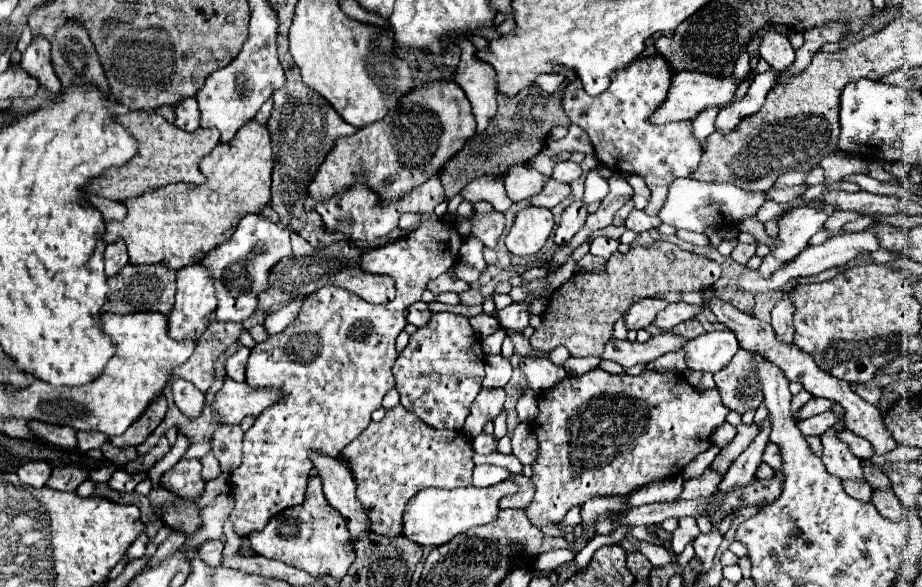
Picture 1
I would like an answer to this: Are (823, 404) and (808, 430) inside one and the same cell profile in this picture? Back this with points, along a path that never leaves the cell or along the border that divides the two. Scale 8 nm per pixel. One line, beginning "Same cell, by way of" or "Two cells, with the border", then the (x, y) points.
Two cells, with the border (798, 421), (808, 420), (813, 416), (821, 415), (822, 413), (832, 411), (834, 409)

